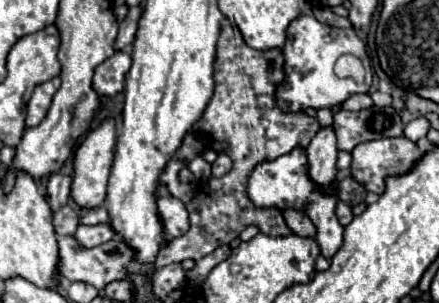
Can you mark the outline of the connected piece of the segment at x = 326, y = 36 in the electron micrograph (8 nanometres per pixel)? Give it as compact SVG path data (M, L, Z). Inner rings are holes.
M299 16L295 18L289 28L287 28L287 42L283 46L283 56L285 56L285 78L283 78L283 98L289 106L289 112L301 114L307 108L333 108L343 104L349 96L369 92L371 88L371 70L369 70L369 60L365 52L365 44L359 40L353 28L343 30L343 28L333 28L327 24L321 24L315 20L315 16ZM351 54L359 58L367 70L365 82L355 84L353 80L343 80L337 78L333 72L333 66L339 56Z

